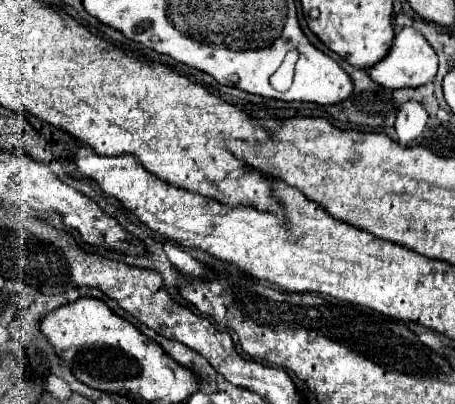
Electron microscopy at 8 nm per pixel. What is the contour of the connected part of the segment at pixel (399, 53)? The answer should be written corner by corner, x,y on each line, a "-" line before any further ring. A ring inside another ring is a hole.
402,28
400,32
396,32
388,56
380,60
380,64
376,64
372,70
368,70
368,74
372,76
374,82
382,84
384,88
398,90
398,88
418,88
432,82
436,70
438,70
438,56
434,48
428,44
428,40
424,40
424,36
414,28

